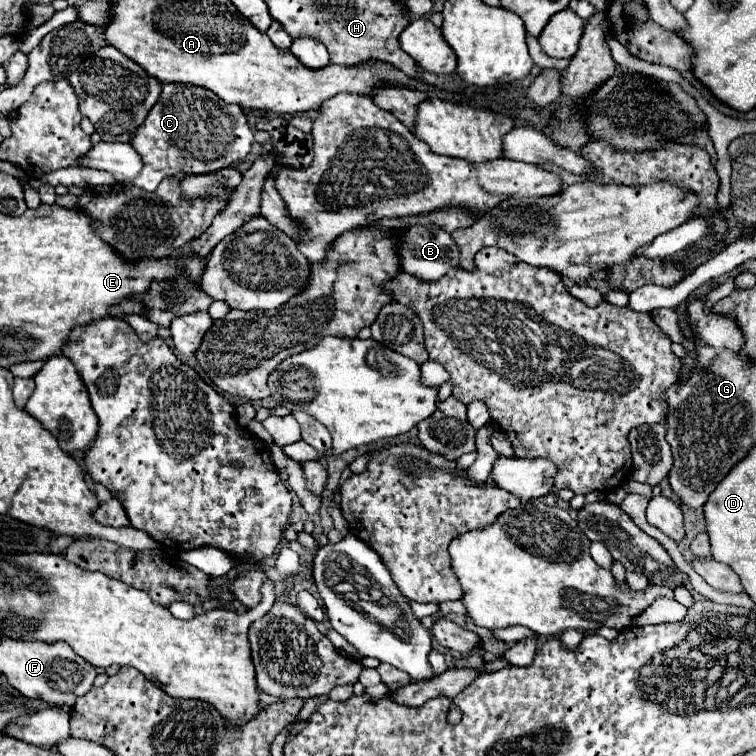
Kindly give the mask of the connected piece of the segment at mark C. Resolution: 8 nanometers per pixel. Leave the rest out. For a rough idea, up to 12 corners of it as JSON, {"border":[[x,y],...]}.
{"border":[[165,83],[129,141],[131,183],[215,173],[249,155],[241,107]]}

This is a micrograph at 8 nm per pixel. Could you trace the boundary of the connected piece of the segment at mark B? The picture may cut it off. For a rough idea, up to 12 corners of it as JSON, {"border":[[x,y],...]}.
{"border":[[413,227],[399,235],[403,271],[423,281],[459,265],[453,237]]}

